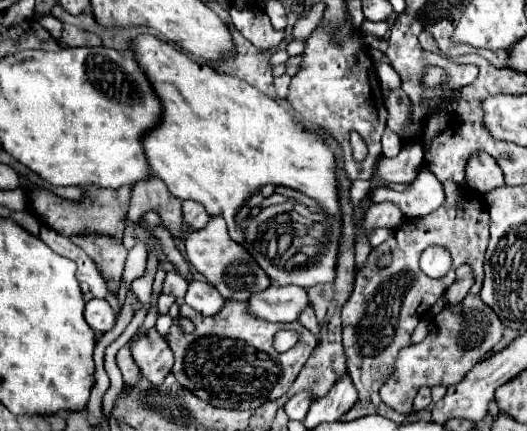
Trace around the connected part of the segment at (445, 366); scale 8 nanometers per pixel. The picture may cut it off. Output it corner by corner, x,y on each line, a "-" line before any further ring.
467,295
457,315
453,315
451,309
441,311
433,319
425,341
401,349
393,377
389,377
381,387
381,399
403,415
413,413
413,399
423,385
457,385
475,363
487,357
487,353
501,341
501,335
503,323
493,313
493,309
489,309
477,295

